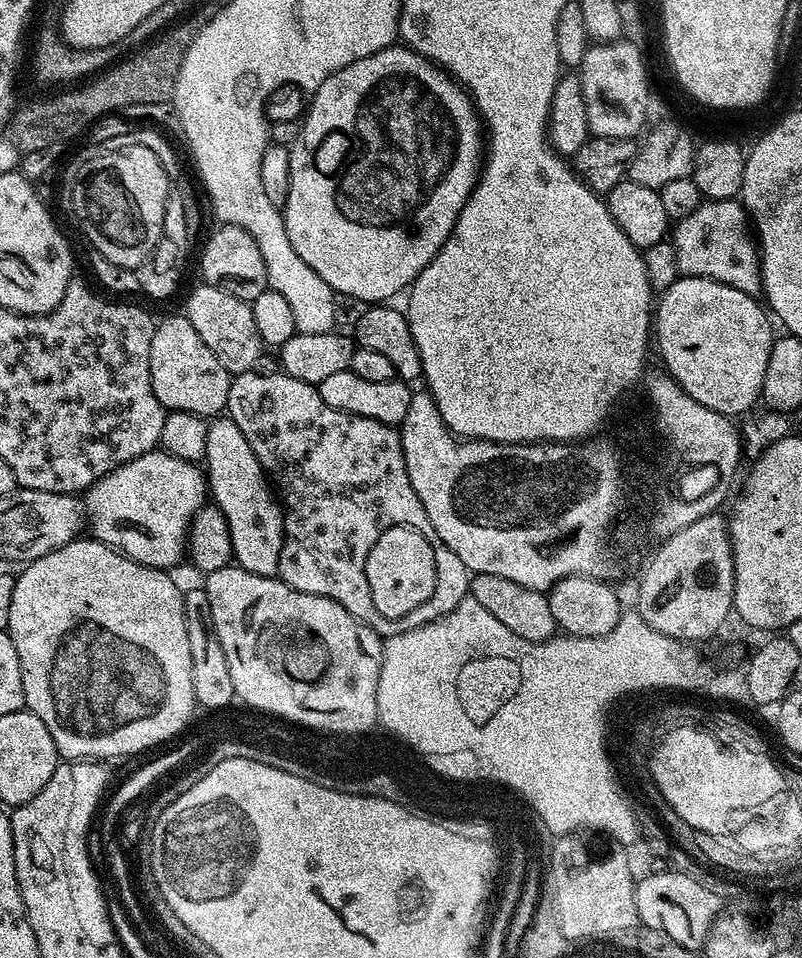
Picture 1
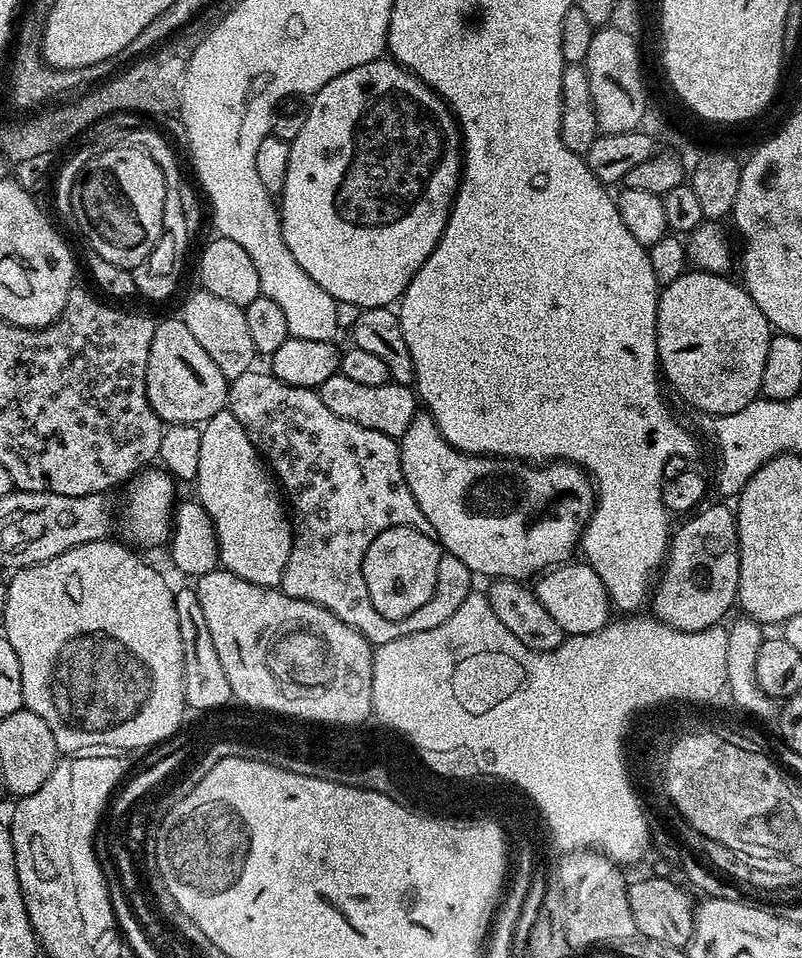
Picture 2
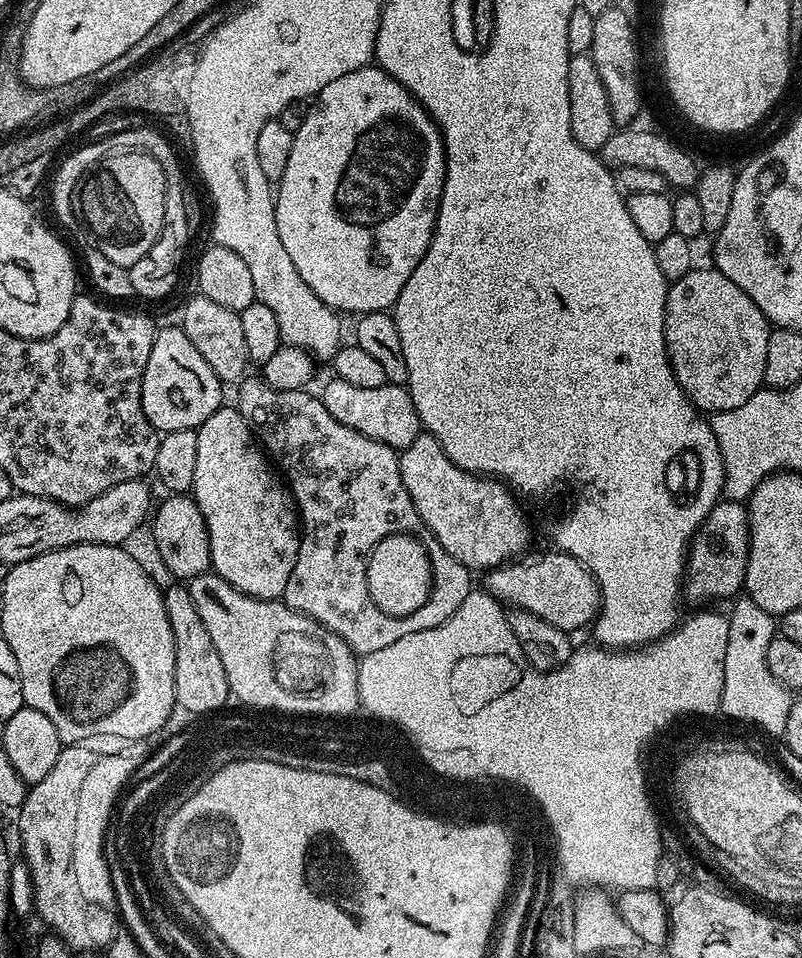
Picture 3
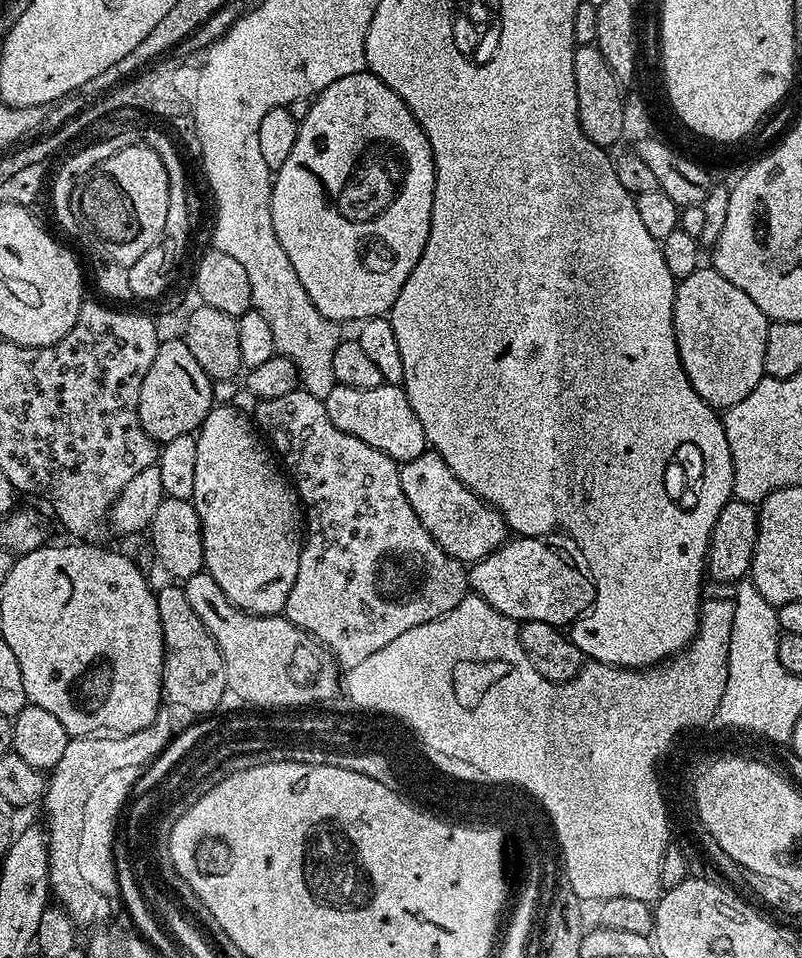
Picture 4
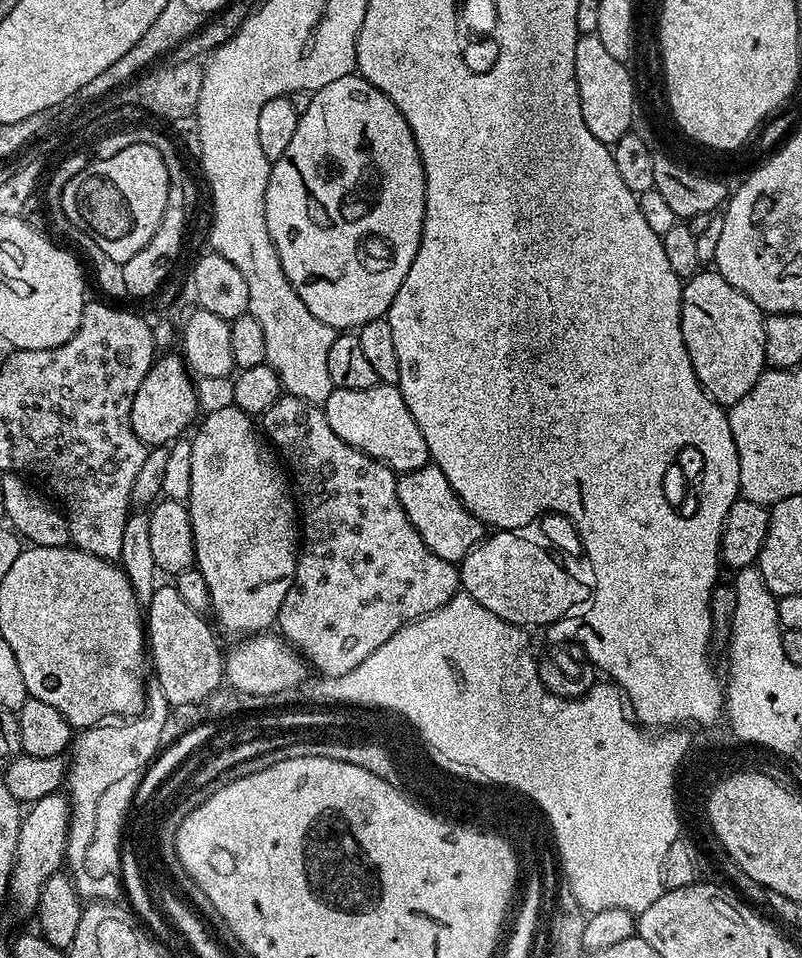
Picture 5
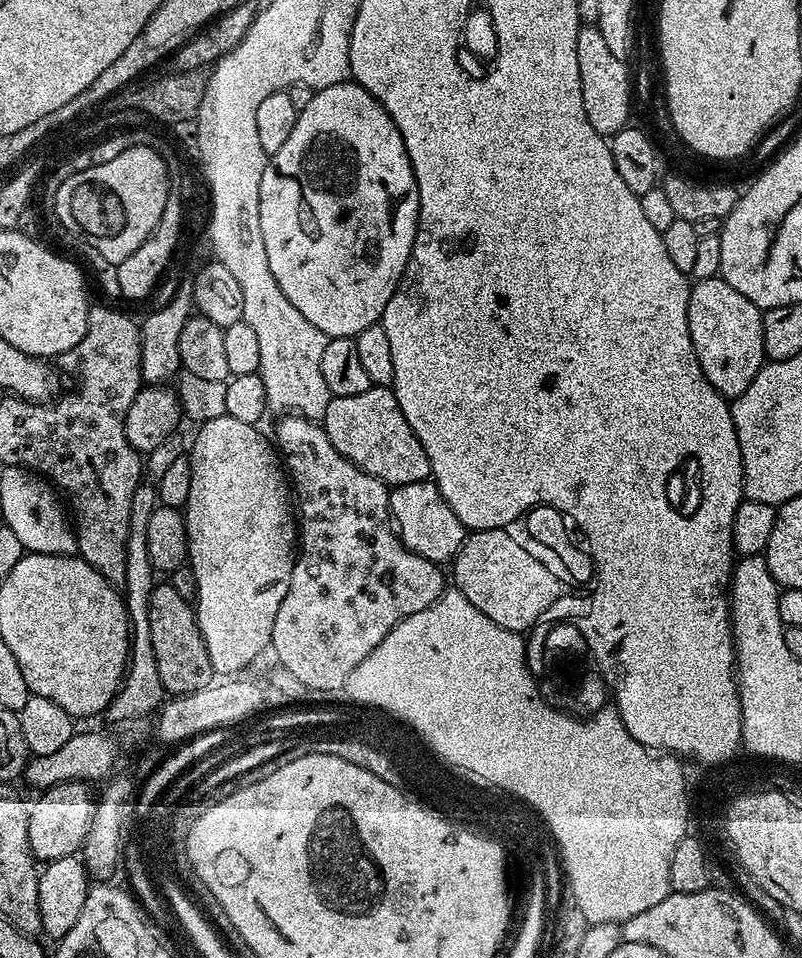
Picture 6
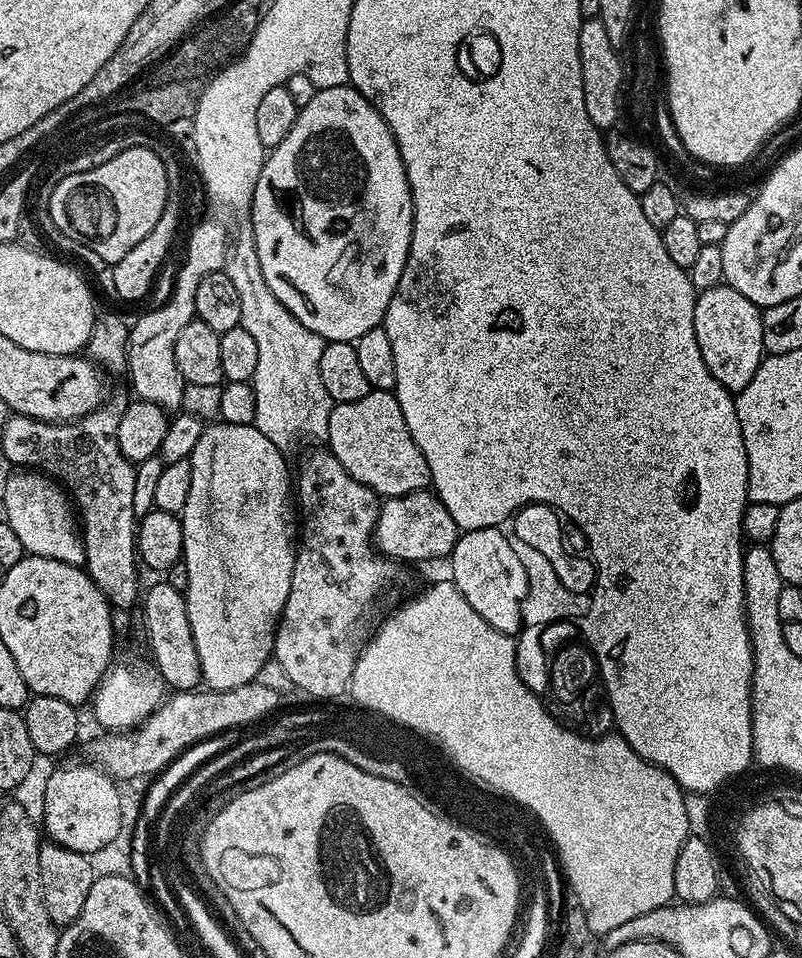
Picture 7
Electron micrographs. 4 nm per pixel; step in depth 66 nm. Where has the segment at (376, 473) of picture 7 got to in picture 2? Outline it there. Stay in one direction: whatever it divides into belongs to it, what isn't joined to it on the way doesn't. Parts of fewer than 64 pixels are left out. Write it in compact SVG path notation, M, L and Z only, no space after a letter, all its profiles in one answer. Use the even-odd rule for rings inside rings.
M342 375L331 376L322 382L318 390L322 402L338 418L346 418L350 422L358 422L358 426L366 426L370 430L378 430L378 434L400 437L418 411L418 397L409 385L386 383L382 386L361 386Z

